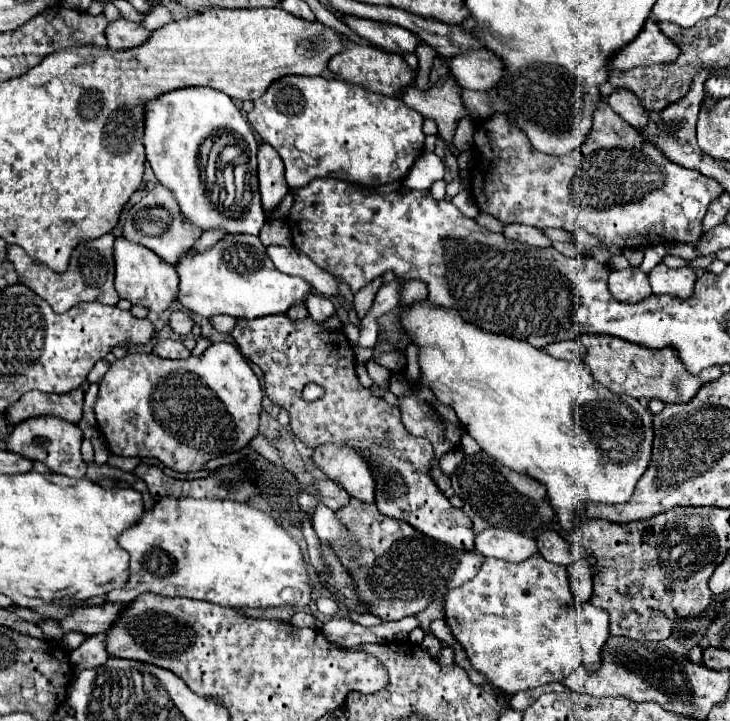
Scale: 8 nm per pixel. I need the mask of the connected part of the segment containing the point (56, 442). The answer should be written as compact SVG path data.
M35 416L31 420L23 420L23 424L15 424L13 432L7 438L7 450L21 454L31 460L39 460L51 468L55 474L63 474L69 478L83 478L87 464L81 460L81 440L83 434L77 424L65 422L55 416Z

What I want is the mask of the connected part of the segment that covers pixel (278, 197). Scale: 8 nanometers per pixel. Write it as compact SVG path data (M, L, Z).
M269 144L259 146L259 192L263 200L263 208L267 212L275 210L277 204L283 200L283 196L289 192L289 186L285 182L285 172L283 172L283 160L271 148Z

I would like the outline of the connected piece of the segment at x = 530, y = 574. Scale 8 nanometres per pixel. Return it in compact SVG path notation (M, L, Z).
M539 554L519 564L485 558L475 578L445 594L445 622L449 624L455 640L465 648L471 664L483 672L495 688L507 694L537 688L547 682L563 682L567 674L581 666L581 648L571 620L577 610L579 606L571 594L567 568L551 564Z

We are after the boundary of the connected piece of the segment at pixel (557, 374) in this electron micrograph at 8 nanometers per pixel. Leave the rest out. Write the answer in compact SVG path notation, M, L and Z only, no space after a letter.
M429 300L403 306L401 326L419 348L421 384L433 390L441 404L455 410L471 438L503 466L523 472L547 486L551 506L563 530L575 530L575 512L581 502L623 504L631 498L639 476L647 470L653 442L653 414L639 400L617 396L597 384L583 362L565 362L527 342L483 332L461 320L451 308L435 308Z

